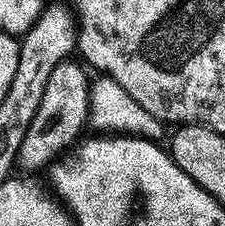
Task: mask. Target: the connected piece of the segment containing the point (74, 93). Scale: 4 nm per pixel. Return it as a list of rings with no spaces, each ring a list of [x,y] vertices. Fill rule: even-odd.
[[[73,60],[60,62],[51,71],[43,97],[32,117],[20,144],[18,163],[35,170],[48,167],[63,151],[66,151],[76,140],[82,128],[86,127],[89,112],[89,78],[82,68]]]

